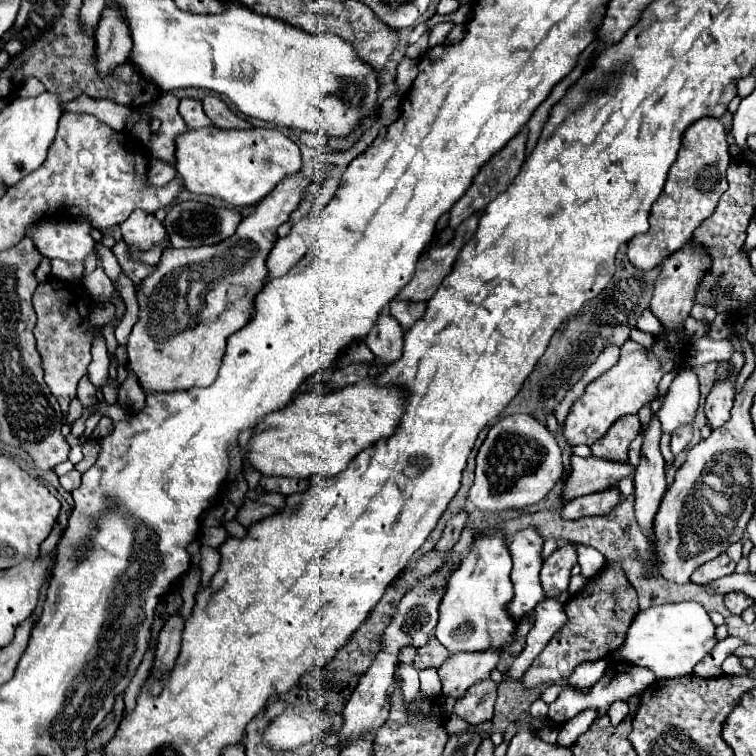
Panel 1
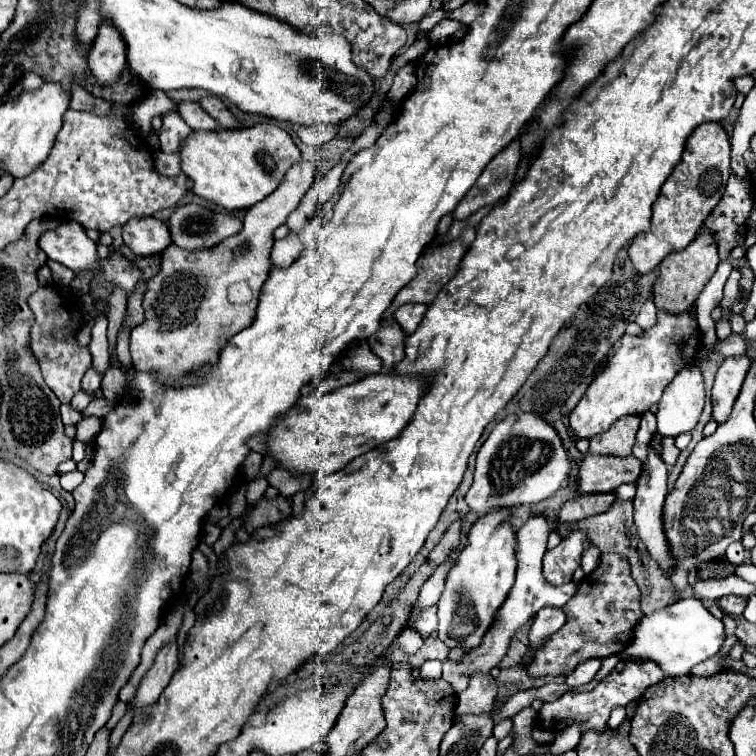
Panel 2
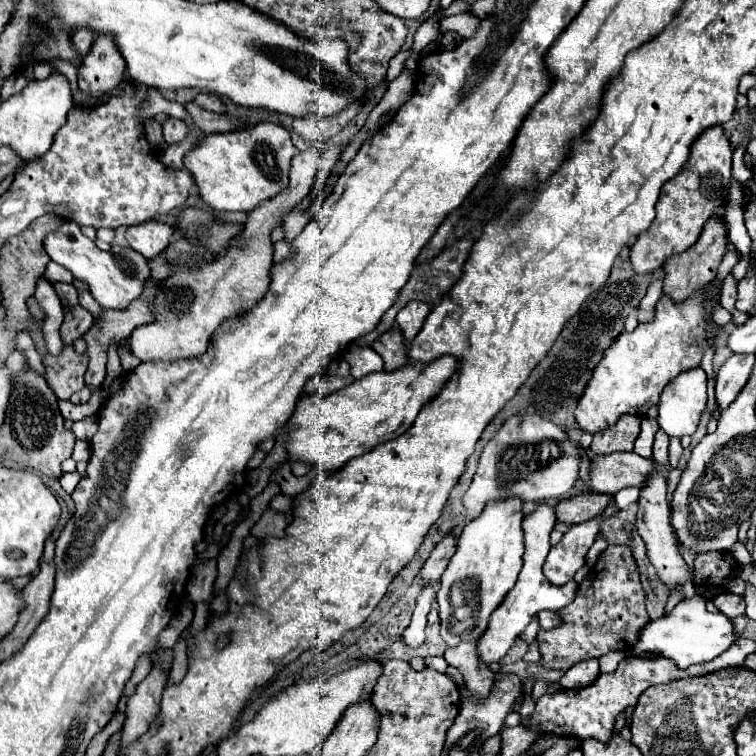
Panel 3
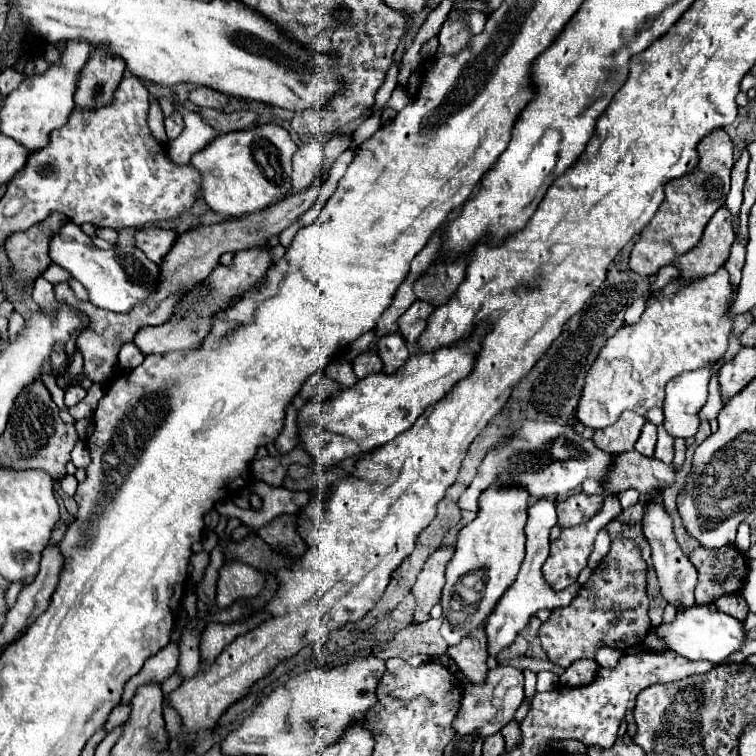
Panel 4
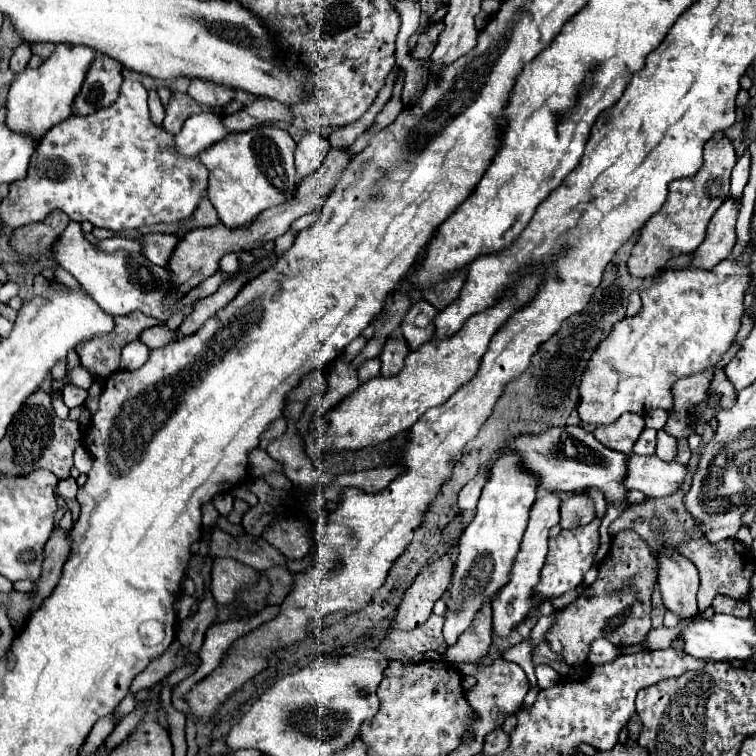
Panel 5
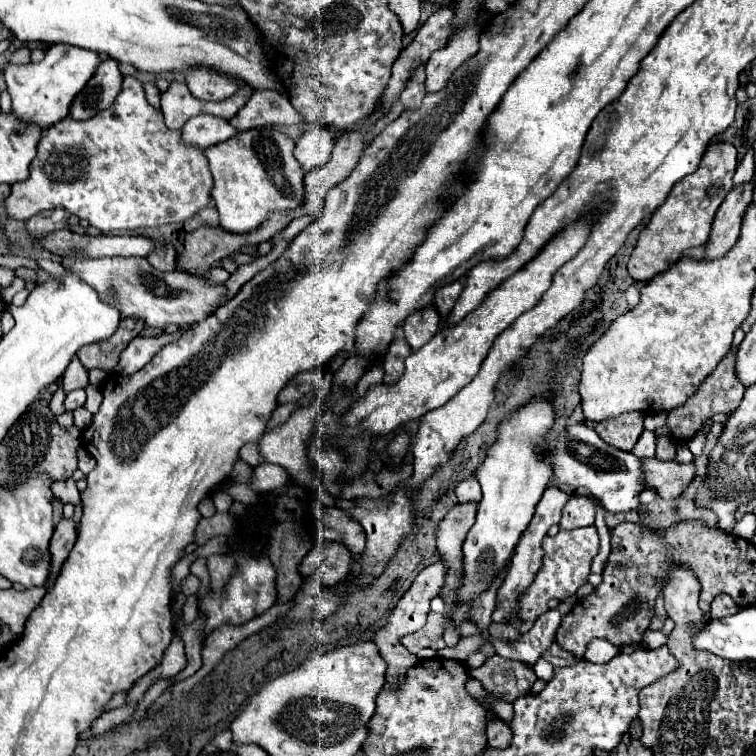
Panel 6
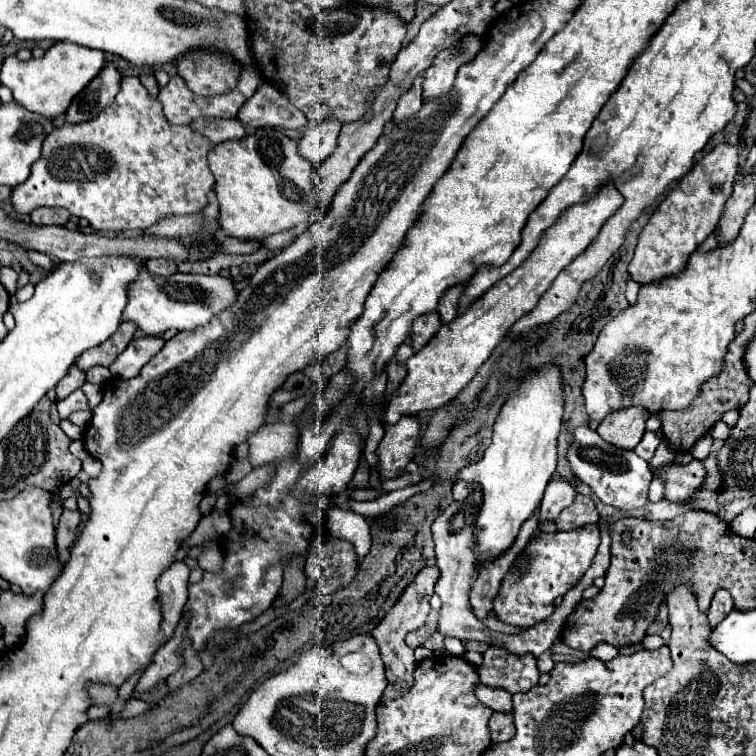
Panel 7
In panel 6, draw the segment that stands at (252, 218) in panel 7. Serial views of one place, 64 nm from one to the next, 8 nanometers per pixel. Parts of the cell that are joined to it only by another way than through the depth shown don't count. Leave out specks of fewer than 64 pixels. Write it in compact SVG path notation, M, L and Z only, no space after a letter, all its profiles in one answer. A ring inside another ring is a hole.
M274 128L240 132L240 136L214 144L204 152L214 176L212 198L220 212L220 228L232 234L248 234L268 222L276 210L290 212L306 202L306 172L292 152L294 142Z

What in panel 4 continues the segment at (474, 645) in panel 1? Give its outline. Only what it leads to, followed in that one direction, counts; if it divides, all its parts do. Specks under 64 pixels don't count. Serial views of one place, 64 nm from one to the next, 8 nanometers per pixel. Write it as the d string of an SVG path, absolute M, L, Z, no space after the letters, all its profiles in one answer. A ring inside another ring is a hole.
M494 482L490 488L484 490L480 496L480 510L478 516L466 524L456 542L456 552L448 564L448 576L446 576L446 586L442 592L442 628L440 634L444 640L454 646L470 634L478 624L482 624L504 590L514 582L522 558L524 558L524 526L528 520L528 500L530 494L520 488L520 486L502 486L502 482ZM480 576L482 578L482 588L478 586L468 586L466 580ZM466 590L472 590L474 598L466 598ZM480 590L480 594L478 594Z

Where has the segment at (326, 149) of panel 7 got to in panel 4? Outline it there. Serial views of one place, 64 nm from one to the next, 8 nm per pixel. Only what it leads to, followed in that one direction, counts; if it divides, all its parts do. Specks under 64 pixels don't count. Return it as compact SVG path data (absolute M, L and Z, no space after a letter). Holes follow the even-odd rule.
M308 138L294 154L294 172L292 172L292 192L298 192L300 188L306 188L312 178L316 176L318 166L322 164L324 156L324 142L318 138Z

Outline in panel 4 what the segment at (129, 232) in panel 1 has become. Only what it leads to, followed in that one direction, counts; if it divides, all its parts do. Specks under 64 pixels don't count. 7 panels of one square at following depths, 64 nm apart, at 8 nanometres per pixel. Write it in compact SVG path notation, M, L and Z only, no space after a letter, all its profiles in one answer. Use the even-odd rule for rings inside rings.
M146 228L136 232L136 246L154 262L162 264L162 258L170 252L170 248L176 242L174 230L164 228Z

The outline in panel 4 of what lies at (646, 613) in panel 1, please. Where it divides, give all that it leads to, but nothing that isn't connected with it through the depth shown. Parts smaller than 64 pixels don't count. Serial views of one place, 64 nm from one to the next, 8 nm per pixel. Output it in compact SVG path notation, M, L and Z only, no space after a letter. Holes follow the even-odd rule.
M692 606L686 610L678 610L676 620L672 624L660 624L654 630L664 638L668 650L678 652L688 660L710 660L714 664L742 650L744 642L748 640L742 620L736 620L718 610L712 612L708 606Z

